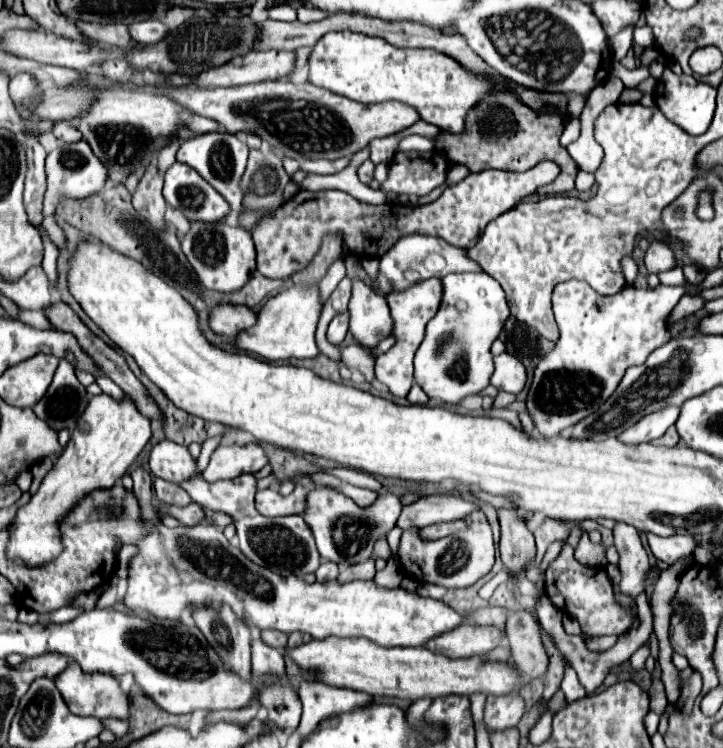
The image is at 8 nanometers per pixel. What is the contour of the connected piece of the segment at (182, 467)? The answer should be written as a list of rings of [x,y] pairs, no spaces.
[[[162,440],[160,444],[156,444],[150,452],[148,462],[156,478],[164,478],[174,484],[182,484],[184,480],[198,476],[196,460],[190,456],[188,448],[172,440]]]

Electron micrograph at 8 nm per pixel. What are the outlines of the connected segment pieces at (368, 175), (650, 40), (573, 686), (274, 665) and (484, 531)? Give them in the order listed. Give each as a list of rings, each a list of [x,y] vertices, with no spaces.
[[[366,160],[364,164],[360,164],[360,168],[358,168],[358,176],[360,176],[360,180],[364,182],[364,184],[370,184],[372,182],[372,178],[374,178],[374,162],[370,162],[370,160]]]
[[[648,26],[634,28],[634,44],[642,46],[642,48],[652,46],[652,44],[654,44],[654,34],[652,34],[652,28],[648,28]]]
[[[566,662],[566,668],[564,668],[562,690],[564,690],[564,694],[566,694],[566,700],[568,700],[568,702],[574,702],[576,698],[586,696],[584,688],[578,684],[578,676],[576,676],[576,672],[570,668],[570,664],[568,664],[568,662]]]
[[[262,640],[252,642],[252,676],[286,676],[282,652],[264,644]]]
[[[480,510],[472,512],[472,516],[466,516],[466,524],[468,524],[468,528],[464,528],[452,536],[440,538],[440,540],[424,540],[420,536],[420,530],[412,528],[412,532],[402,534],[398,554],[404,560],[410,560],[414,566],[418,566],[412,570],[416,570],[416,576],[420,582],[454,586],[454,588],[472,586],[476,580],[486,576],[490,572],[490,568],[494,566],[494,540],[492,540],[490,524]]]

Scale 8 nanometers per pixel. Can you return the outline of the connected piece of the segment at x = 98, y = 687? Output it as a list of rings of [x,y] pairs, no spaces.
[[[68,664],[68,668],[54,678],[54,682],[72,714],[96,716],[96,718],[122,718],[122,720],[130,718],[130,696],[122,692],[114,676],[102,672],[84,672],[78,664]]]

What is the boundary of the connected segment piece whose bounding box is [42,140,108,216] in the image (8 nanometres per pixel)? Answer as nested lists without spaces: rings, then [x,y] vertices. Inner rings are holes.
[[[84,140],[64,148],[54,148],[46,158],[46,172],[48,172],[48,192],[46,192],[44,208],[42,208],[44,216],[54,214],[62,194],[70,198],[84,198],[84,196],[100,192],[108,180],[108,170],[104,168],[104,164],[100,164],[100,160],[94,156],[92,148]]]

